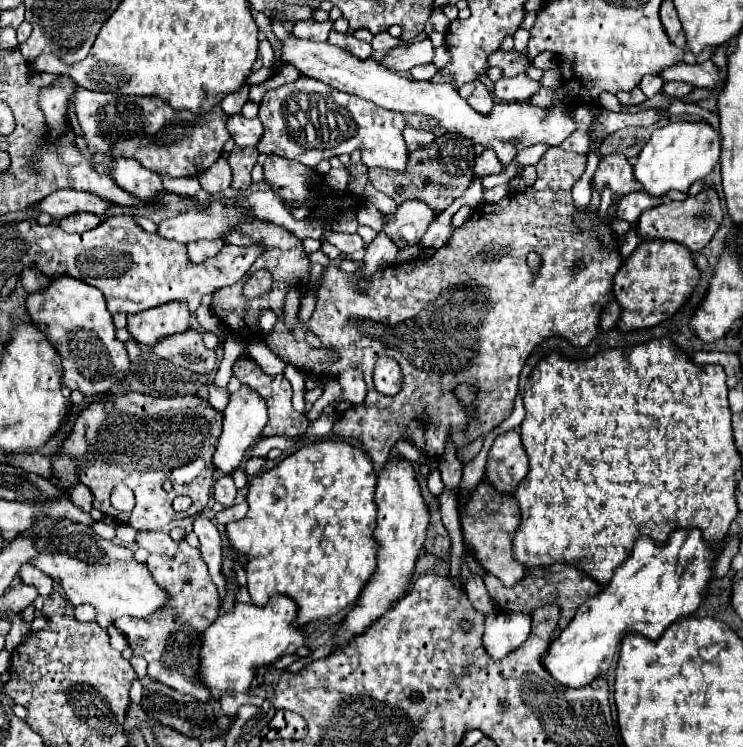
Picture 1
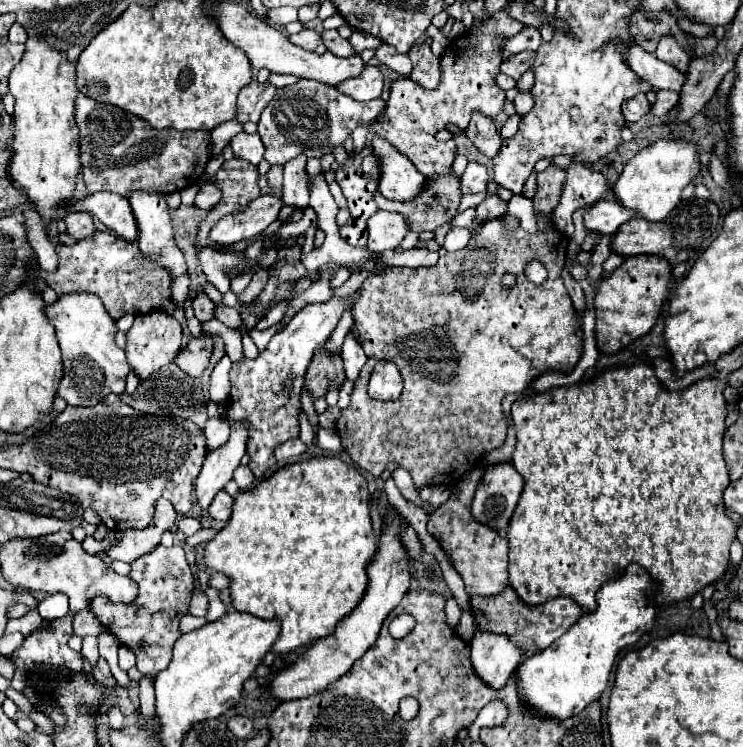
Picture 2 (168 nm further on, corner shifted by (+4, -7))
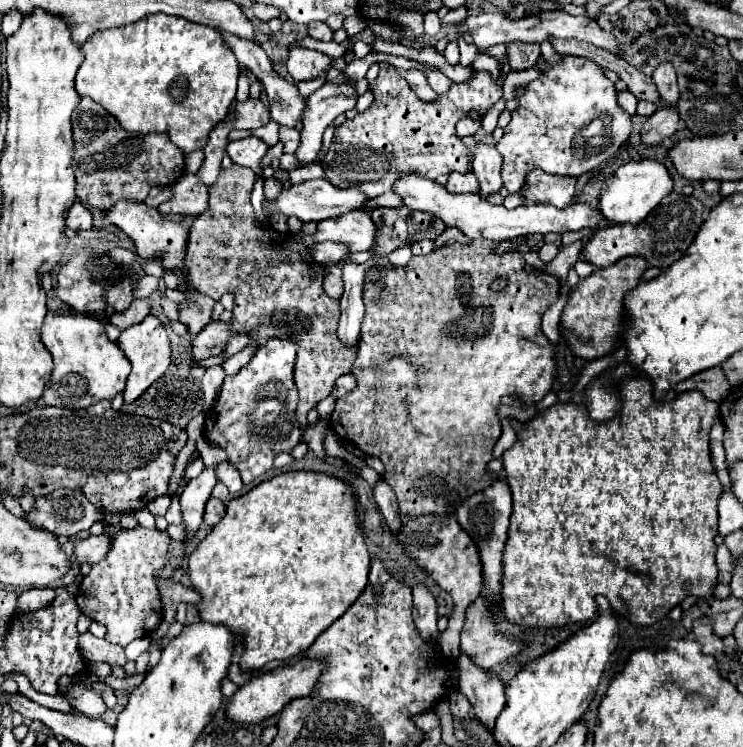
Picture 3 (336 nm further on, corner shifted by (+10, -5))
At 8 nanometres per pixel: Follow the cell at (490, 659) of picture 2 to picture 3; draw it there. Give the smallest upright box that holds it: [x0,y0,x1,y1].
[458,657,506,729]

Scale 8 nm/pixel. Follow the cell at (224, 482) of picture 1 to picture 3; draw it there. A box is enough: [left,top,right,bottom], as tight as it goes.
[204,497,224,527]

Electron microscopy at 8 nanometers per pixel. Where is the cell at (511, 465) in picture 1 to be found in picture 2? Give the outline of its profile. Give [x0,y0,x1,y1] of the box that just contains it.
[472,463,524,533]

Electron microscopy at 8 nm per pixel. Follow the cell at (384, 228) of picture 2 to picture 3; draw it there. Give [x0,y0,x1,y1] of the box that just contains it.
[312,213,376,251]

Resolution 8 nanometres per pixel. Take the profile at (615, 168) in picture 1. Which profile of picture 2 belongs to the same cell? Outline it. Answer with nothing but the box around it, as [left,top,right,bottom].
[552,163,612,237]

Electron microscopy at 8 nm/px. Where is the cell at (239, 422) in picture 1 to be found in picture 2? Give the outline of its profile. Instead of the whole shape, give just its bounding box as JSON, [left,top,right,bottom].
[194,421,250,509]

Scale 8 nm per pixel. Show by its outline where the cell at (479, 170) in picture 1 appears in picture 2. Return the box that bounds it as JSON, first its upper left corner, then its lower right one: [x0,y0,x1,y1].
[462,163,488,193]

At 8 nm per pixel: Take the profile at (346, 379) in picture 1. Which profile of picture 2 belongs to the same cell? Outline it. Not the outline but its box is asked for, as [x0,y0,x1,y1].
[340,333,366,383]

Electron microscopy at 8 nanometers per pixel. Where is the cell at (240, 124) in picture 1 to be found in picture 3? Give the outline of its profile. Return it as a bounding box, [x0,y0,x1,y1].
[226,137,268,175]

